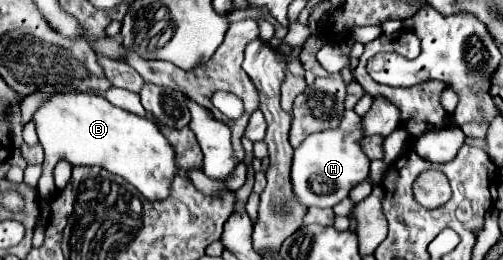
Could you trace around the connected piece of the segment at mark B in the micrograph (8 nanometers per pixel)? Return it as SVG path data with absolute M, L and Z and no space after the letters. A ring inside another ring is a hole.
M60 94L52 96L34 114L38 140L46 152L44 170L38 182L38 195L50 200L56 191L53 178L54 166L58 160L68 160L72 166L102 166L112 174L126 178L134 188L146 196L146 200L166 200L170 196L170 184L178 174L176 152L172 144L164 138L158 124L150 118L136 116L102 96L94 94Z

